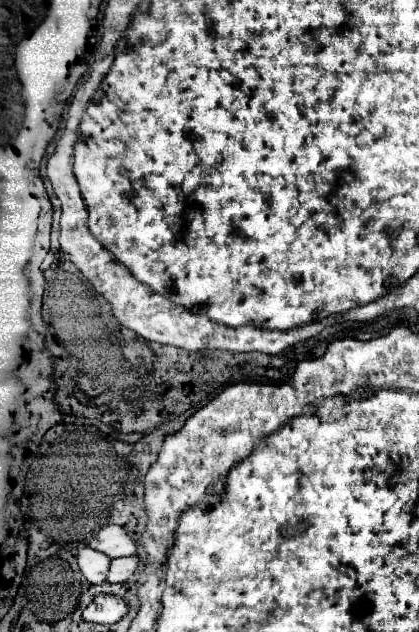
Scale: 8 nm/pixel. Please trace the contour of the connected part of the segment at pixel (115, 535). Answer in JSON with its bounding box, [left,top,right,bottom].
[89,526,137,558]

